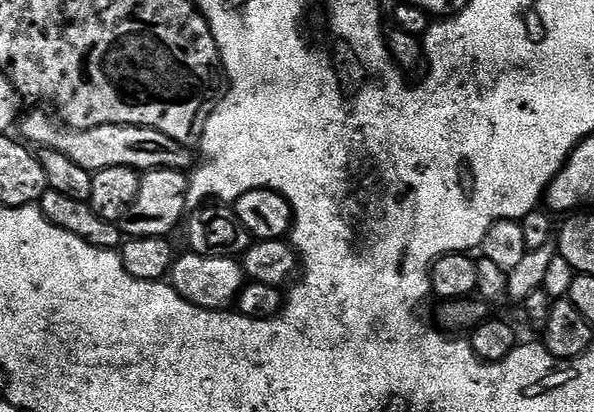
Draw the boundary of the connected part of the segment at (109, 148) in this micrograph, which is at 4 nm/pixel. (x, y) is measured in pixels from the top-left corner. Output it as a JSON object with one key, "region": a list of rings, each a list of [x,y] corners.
{"region":[[[30,111],[26,116],[24,115],[20,119],[23,135],[21,138],[27,144],[38,149],[44,147],[56,149],[64,153],[64,157],[72,157],[72,161],[76,161],[80,169],[88,169],[91,173],[113,167],[131,167],[133,171],[139,173],[155,171],[161,167],[186,171],[191,166],[191,148],[180,141],[172,141],[172,137],[156,130],[155,127],[100,125],[92,129],[75,131],[59,122],[53,114],[50,116],[42,111]]]}

